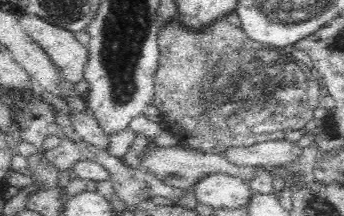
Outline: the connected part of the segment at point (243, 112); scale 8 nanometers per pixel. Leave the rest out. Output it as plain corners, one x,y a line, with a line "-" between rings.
174,17
173,20
160,28
157,35
157,44
160,50
159,64
155,73
155,91
150,103
158,108
160,115
162,115
161,121
167,125
167,129
178,135
181,141
188,143
192,148
200,149
204,153
221,155
226,148
232,146
249,146
258,142
282,140
285,133
295,129
300,130
313,118
313,111
318,106
318,98
320,98
320,84
318,84
310,69
304,63
296,61
288,51
284,51
284,48
274,48
252,41
249,37
246,37
242,28
230,24
224,17
214,20
201,30
188,28

